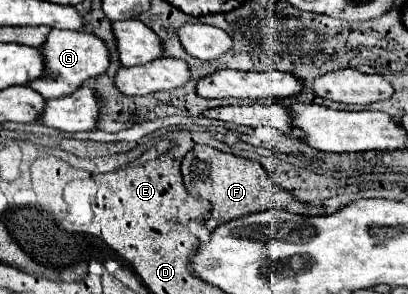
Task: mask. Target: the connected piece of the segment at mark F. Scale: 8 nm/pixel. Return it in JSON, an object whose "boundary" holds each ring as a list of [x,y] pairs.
{"boundary":[[[196,145],[192,147],[184,161],[182,161],[182,177],[186,183],[186,189],[192,197],[208,199],[212,203],[212,219],[206,221],[206,227],[212,231],[220,223],[260,213],[266,209],[284,209],[300,215],[322,215],[324,209],[320,205],[304,205],[296,201],[290,193],[282,191],[274,181],[270,181],[270,175],[266,169],[252,159],[242,159],[224,151],[218,151],[210,145]]]}

